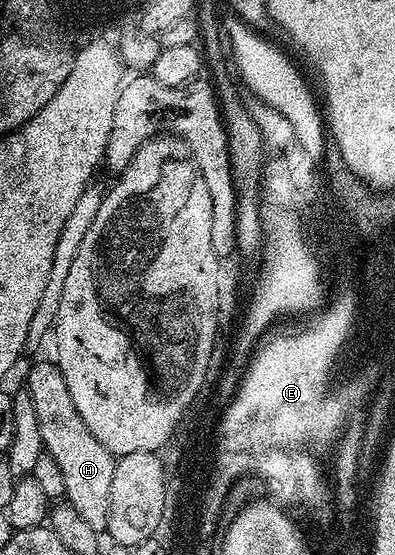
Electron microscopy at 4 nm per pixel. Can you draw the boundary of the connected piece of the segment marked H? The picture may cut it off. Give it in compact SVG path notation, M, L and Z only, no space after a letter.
M49 359L49 361L35 362L29 369L29 378L26 379L24 388L31 395L31 403L35 403L35 415L39 419L39 435L45 444L45 452L55 459L63 473L63 482L66 483L64 500L79 513L80 518L88 526L98 531L107 530L107 515L109 514L109 504L111 503L111 475L113 474L113 462L115 460L114 454L109 453L107 447L103 447L103 443L99 443L99 439L95 439L95 435L91 435L91 431L87 431L87 423L83 423L83 419L79 419L79 411L75 411L75 403L71 403L71 391L67 391L67 383L63 380L63 371L59 371L56 360Z

